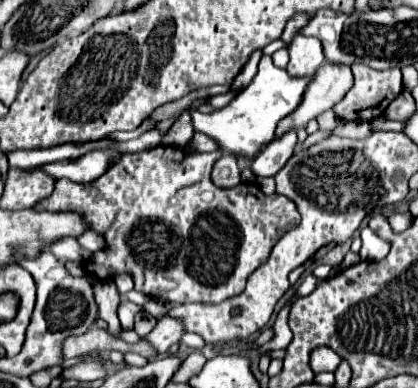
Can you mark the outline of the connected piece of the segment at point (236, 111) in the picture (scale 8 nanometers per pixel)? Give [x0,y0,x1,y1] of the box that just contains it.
[192,55,310,161]

